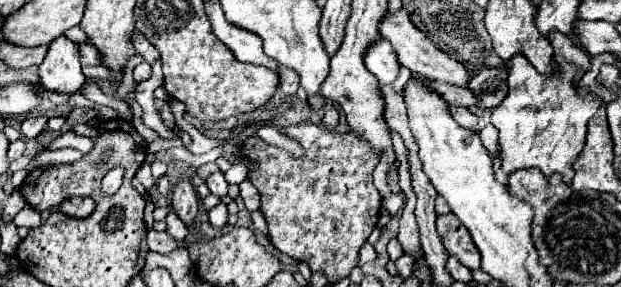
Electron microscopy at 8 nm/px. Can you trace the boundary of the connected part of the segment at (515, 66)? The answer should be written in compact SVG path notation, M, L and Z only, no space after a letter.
M551 32L548 40L555 48L555 64L559 66L559 74L537 74L537 70L529 64L525 56L513 56L509 62L509 94L505 100L493 108L491 124L499 130L499 146L501 160L505 172L515 172L521 168L539 168L545 176L561 174L563 182L569 184L573 180L571 164L577 160L579 152L585 146L587 122L597 114L601 106L601 98L593 94L579 96L577 88L571 84L573 72L577 68L589 70L589 54L577 52L573 48L571 38L557 36Z

